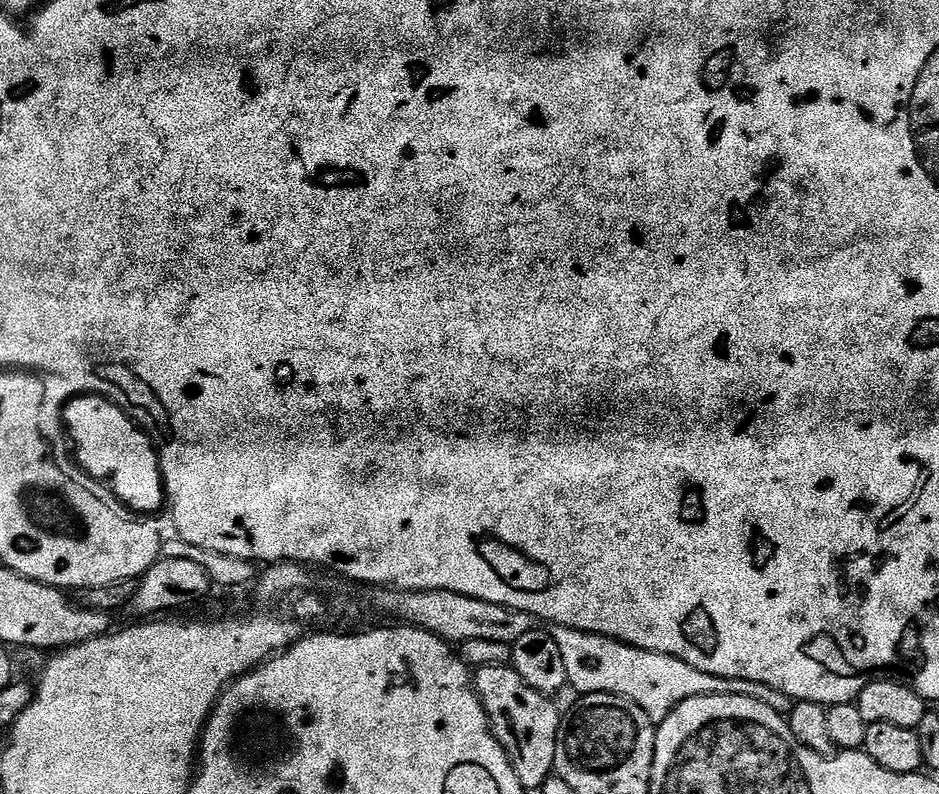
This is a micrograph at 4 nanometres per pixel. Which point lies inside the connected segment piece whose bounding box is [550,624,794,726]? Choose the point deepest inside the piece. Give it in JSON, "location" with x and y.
{"location":[657,683]}

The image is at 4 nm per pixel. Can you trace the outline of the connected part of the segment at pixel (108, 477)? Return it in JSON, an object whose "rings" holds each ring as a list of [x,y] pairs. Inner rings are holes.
{"rings":[[[76,390],[74,398],[80,402],[72,404],[70,412],[62,412],[62,422],[68,427],[68,436],[72,439],[75,463],[86,469],[95,480],[104,481],[116,499],[133,512],[148,514],[144,512],[164,508],[164,471],[160,468],[156,445],[145,432],[143,421],[98,390]]]}

